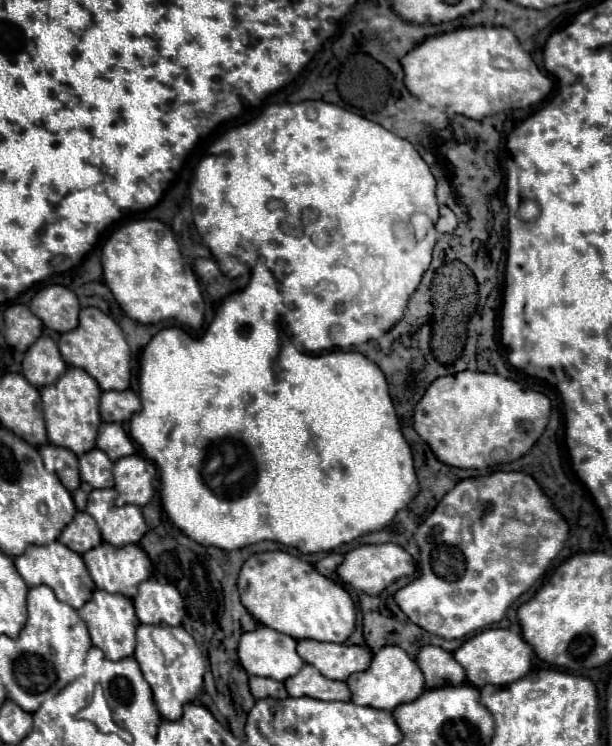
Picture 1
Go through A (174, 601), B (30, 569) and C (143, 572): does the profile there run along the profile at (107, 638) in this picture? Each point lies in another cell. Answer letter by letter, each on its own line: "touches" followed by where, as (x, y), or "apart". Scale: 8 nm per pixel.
A: touches (134, 610)
B: touches (86, 600)
C: touches (115, 593)

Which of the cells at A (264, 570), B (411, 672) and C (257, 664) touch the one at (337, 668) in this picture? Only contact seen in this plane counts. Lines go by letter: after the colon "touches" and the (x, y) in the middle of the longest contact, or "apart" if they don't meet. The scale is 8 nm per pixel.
A: touches (321, 641)
B: touches (363, 669)
C: touches (298, 652)

